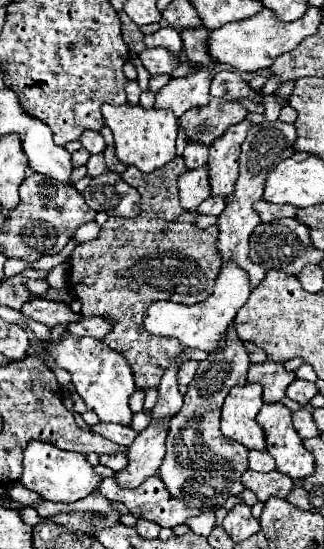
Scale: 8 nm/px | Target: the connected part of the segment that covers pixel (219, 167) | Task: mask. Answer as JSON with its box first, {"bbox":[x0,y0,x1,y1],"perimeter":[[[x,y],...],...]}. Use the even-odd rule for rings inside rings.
{"bbox":[206,120,254,196],"perimeter":[[[250,120],[230,126],[230,130],[210,146],[206,164],[210,172],[212,196],[228,196],[230,192],[234,192],[234,184],[238,180],[240,146],[252,126],[254,124]]]}

